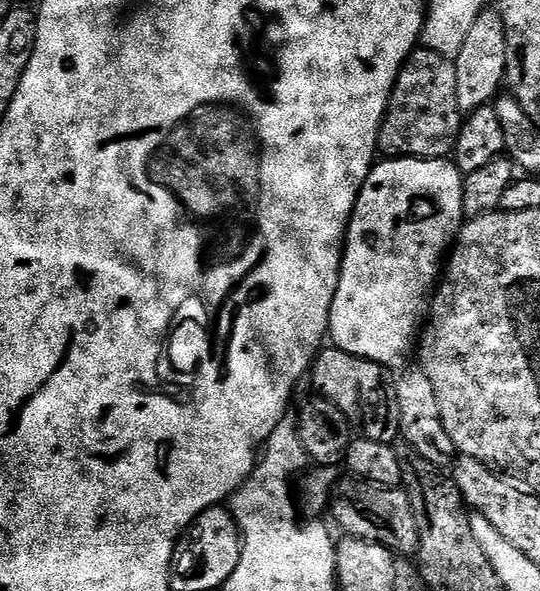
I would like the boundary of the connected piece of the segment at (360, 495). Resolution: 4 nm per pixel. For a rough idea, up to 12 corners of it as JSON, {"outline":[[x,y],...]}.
{"outline":[[350,481],[336,494],[344,536],[419,554],[410,494]]}

